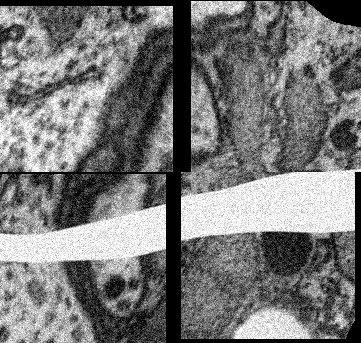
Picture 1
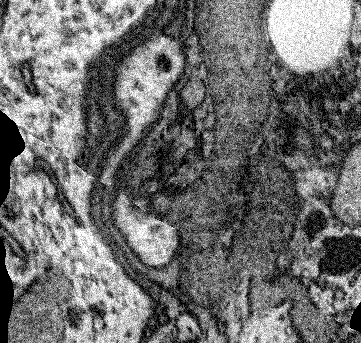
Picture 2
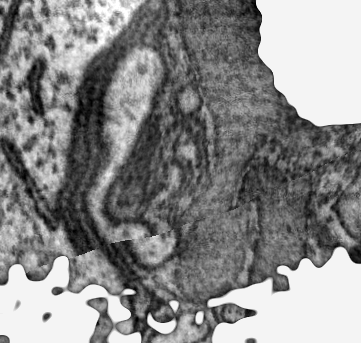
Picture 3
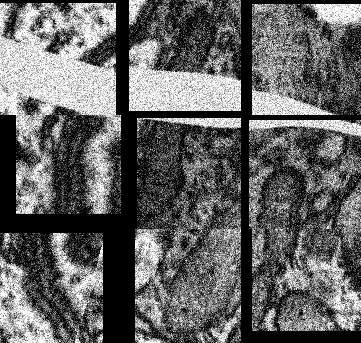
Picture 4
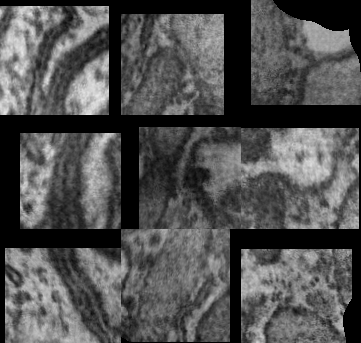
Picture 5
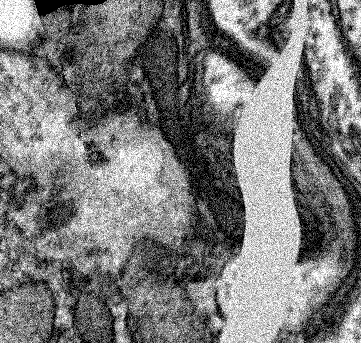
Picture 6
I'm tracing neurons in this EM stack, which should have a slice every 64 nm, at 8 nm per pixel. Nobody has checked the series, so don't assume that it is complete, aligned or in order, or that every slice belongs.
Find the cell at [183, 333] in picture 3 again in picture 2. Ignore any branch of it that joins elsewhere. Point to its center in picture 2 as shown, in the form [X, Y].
[187, 325]

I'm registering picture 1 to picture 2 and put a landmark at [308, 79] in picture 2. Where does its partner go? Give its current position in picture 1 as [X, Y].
[287, 305]

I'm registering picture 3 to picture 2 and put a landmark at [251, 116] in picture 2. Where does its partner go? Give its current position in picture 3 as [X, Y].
[255, 126]

